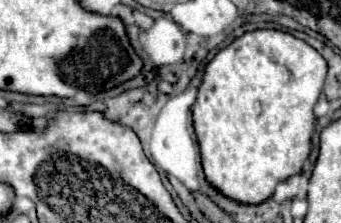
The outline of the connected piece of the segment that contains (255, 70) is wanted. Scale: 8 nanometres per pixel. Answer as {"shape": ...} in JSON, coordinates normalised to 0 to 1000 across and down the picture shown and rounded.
{"shape":[[[742,135],[654,215],[607,287],[566,475],[607,807],[707,915],[765,915],[818,816],[877,780],[912,691],[918,475],[953,341],[953,260],[894,179],[824,135]]]}

